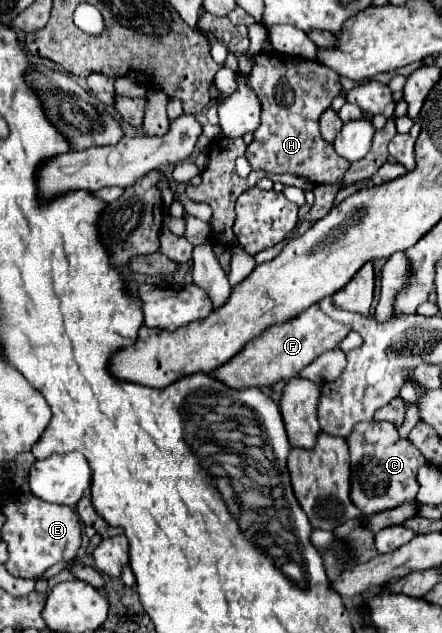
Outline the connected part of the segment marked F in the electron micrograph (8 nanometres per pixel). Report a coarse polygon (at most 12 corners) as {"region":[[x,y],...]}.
{"region":[[319,304],[249,340],[213,376],[265,388],[337,348]]}

